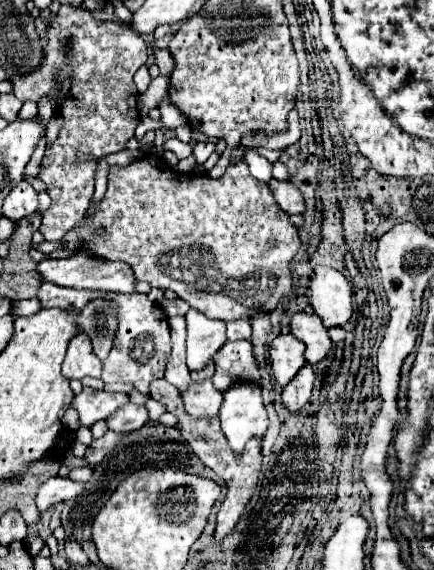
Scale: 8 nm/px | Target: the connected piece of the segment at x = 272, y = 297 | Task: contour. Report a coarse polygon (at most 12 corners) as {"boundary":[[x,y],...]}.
{"boundary":[[146,154],[60,240],[218,320],[292,294],[298,228],[246,162]]}

